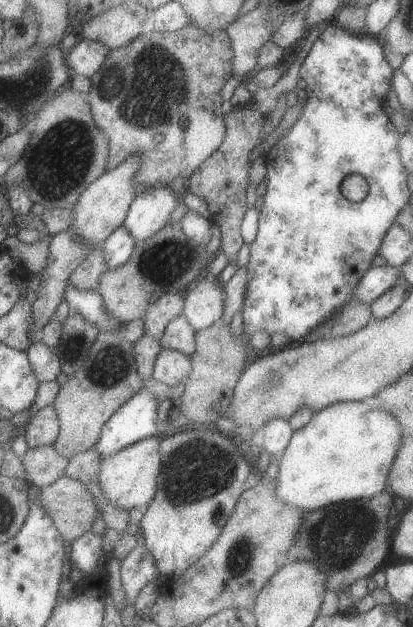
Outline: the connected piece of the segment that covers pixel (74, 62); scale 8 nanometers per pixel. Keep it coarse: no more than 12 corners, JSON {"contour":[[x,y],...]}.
{"contour":[[85,37],[69,53],[74,73],[93,78],[113,50]]}

